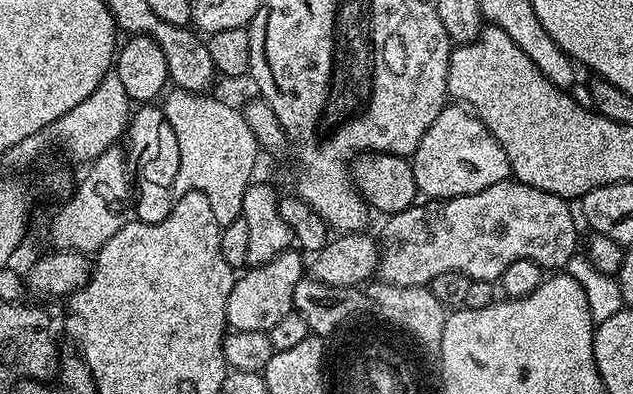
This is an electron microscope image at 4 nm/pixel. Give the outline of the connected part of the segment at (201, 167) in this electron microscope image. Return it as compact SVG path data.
M175 86L164 95L163 101L161 109L166 119L169 120L174 135L177 136L180 153L177 178L174 180L174 191L200 191L208 200L213 218L217 220L219 226L221 228L228 226L233 220L242 217L244 192L251 184L257 154L259 155L261 150L249 124L247 124L240 109L226 106L209 94Z

